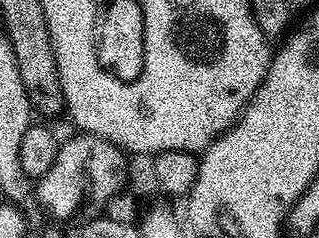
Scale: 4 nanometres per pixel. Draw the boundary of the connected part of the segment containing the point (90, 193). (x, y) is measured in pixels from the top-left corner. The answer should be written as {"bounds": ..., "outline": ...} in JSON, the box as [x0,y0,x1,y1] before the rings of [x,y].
{"bounds":[34,132,129,222],"outline":[[[83,132],[73,133],[73,138],[64,138],[58,148],[58,156],[50,168],[34,186],[34,198],[40,201],[40,206],[56,222],[76,222],[95,218],[103,211],[104,206],[116,194],[125,189],[124,181],[128,178],[129,155],[120,147],[110,144],[93,134]]]}

